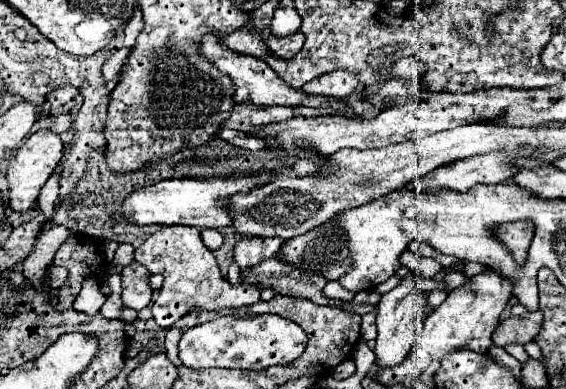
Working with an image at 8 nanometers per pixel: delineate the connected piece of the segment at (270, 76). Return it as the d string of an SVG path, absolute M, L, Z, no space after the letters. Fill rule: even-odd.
M204 34L200 38L200 54L232 80L232 84L234 84L234 102L252 102L256 106L260 106L260 104L264 104L264 106L276 106L276 104L278 106L314 106L314 108L334 106L334 98L308 96L300 90L294 90L294 88L286 86L286 82L282 82L274 74L274 70L270 70L270 66L266 66L266 62L258 62L258 58L250 58L246 54L232 54L212 34Z

